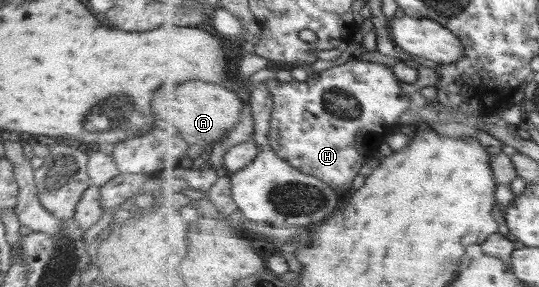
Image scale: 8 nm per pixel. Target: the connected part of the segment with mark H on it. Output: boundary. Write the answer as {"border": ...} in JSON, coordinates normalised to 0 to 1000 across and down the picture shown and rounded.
{"border":[[[662,195],[594,251],[588,272],[571,268],[568,286],[519,286],[516,275],[495,286],[510,348],[503,418],[503,498],[508,523],[542,578],[618,648],[633,683],[642,662],[657,655],[657,627],[668,613],[672,585],[688,547],[701,540],[699,519],[718,498],[725,460],[764,369],[763,328],[746,321],[742,289],[750,286],[731,244],[716,223],[672,209]]]}

